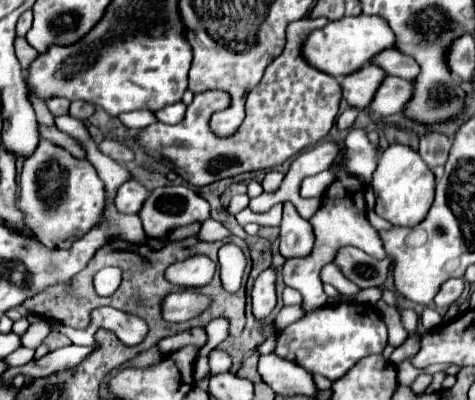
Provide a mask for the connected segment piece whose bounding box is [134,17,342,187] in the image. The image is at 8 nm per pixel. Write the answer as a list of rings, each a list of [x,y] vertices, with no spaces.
[[[318,17],[300,19],[288,25],[286,47],[282,55],[268,65],[262,91],[256,89],[254,97],[250,97],[250,103],[246,105],[246,119],[234,135],[218,139],[208,129],[210,115],[218,109],[228,107],[228,93],[202,91],[194,95],[194,101],[188,105],[184,121],[180,121],[180,125],[152,123],[138,131],[138,135],[134,137],[136,143],[148,155],[156,159],[166,159],[174,165],[176,171],[184,171],[178,175],[194,187],[204,187],[214,181],[234,177],[246,171],[278,167],[294,153],[300,153],[304,147],[316,145],[318,139],[326,137],[332,129],[342,95],[336,77],[318,73],[302,59],[300,45],[312,29],[320,29],[326,23],[326,17]]]

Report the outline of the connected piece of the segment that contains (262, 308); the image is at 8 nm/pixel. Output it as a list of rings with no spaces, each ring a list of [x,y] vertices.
[[[268,267],[262,271],[252,289],[252,313],[258,321],[266,321],[276,305],[276,271]]]

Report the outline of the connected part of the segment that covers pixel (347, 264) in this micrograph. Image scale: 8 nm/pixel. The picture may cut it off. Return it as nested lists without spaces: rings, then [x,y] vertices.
[[[340,247],[334,257],[334,265],[360,289],[380,287],[386,281],[390,259],[368,259],[368,255],[356,247]]]

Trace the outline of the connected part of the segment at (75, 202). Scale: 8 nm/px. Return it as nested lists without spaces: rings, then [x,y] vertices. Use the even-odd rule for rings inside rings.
[[[40,139],[34,155],[24,161],[18,195],[18,207],[24,211],[26,223],[32,227],[40,243],[48,249],[70,249],[76,239],[84,237],[84,233],[92,229],[92,225],[102,223],[104,205],[104,183],[90,161],[76,159],[66,149],[50,143],[48,139]],[[52,165],[58,169],[54,169],[52,177],[48,177],[46,171],[50,171]]]

